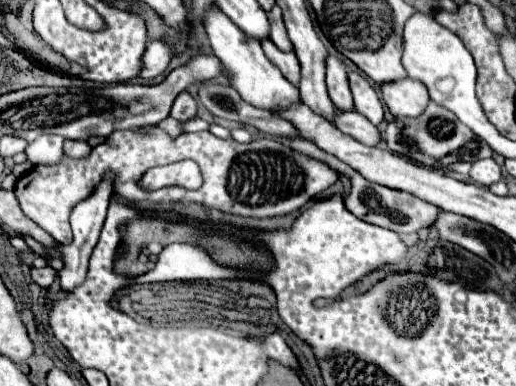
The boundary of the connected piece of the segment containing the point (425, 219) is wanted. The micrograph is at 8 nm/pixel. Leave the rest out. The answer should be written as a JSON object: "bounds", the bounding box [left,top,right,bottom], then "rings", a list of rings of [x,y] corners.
{"bounds":[284,137,440,233],"rings":[[[292,137],[292,139],[284,139],[292,149],[300,151],[300,153],[306,153],[310,157],[316,157],[320,161],[324,161],[326,165],[334,167],[338,173],[342,175],[348,175],[350,181],[352,181],[352,191],[344,197],[344,205],[348,211],[352,211],[358,219],[366,221],[366,223],[372,223],[372,225],[380,225],[380,227],[386,227],[390,231],[396,231],[396,233],[414,233],[414,231],[420,231],[424,227],[432,227],[440,215],[440,209],[436,205],[430,205],[410,193],[404,193],[404,191],[394,191],[394,189],[388,189],[384,185],[378,185],[378,183],[370,183],[366,179],[362,179],[362,175],[358,175],[354,169],[346,167],[346,163],[342,163],[340,159],[334,159],[332,155],[326,155],[322,149],[318,149],[314,143],[302,139],[302,137]]]}

